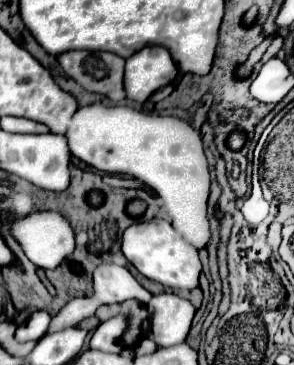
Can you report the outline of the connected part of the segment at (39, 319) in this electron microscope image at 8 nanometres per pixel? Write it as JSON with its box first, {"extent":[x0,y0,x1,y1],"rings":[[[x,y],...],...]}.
{"extent":[16,311,50,341],"rings":[[[36,311],[28,317],[26,323],[22,323],[18,329],[16,329],[16,339],[18,341],[32,341],[32,339],[40,339],[46,331],[50,323],[50,315],[46,311]]]}

